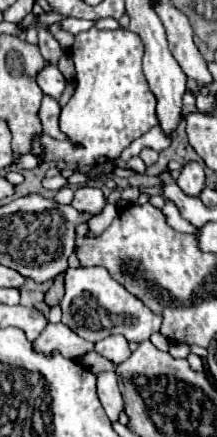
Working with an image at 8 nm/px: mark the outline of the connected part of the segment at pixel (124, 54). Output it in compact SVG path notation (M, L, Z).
M91 27L75 35L69 55L77 71L75 93L59 117L59 129L67 139L57 141L47 133L35 135L31 153L41 161L65 161L77 167L93 165L101 157L117 159L123 149L157 125L157 99L149 91L141 67L143 43L139 43L139 35L131 35L127 29L105 31Z

